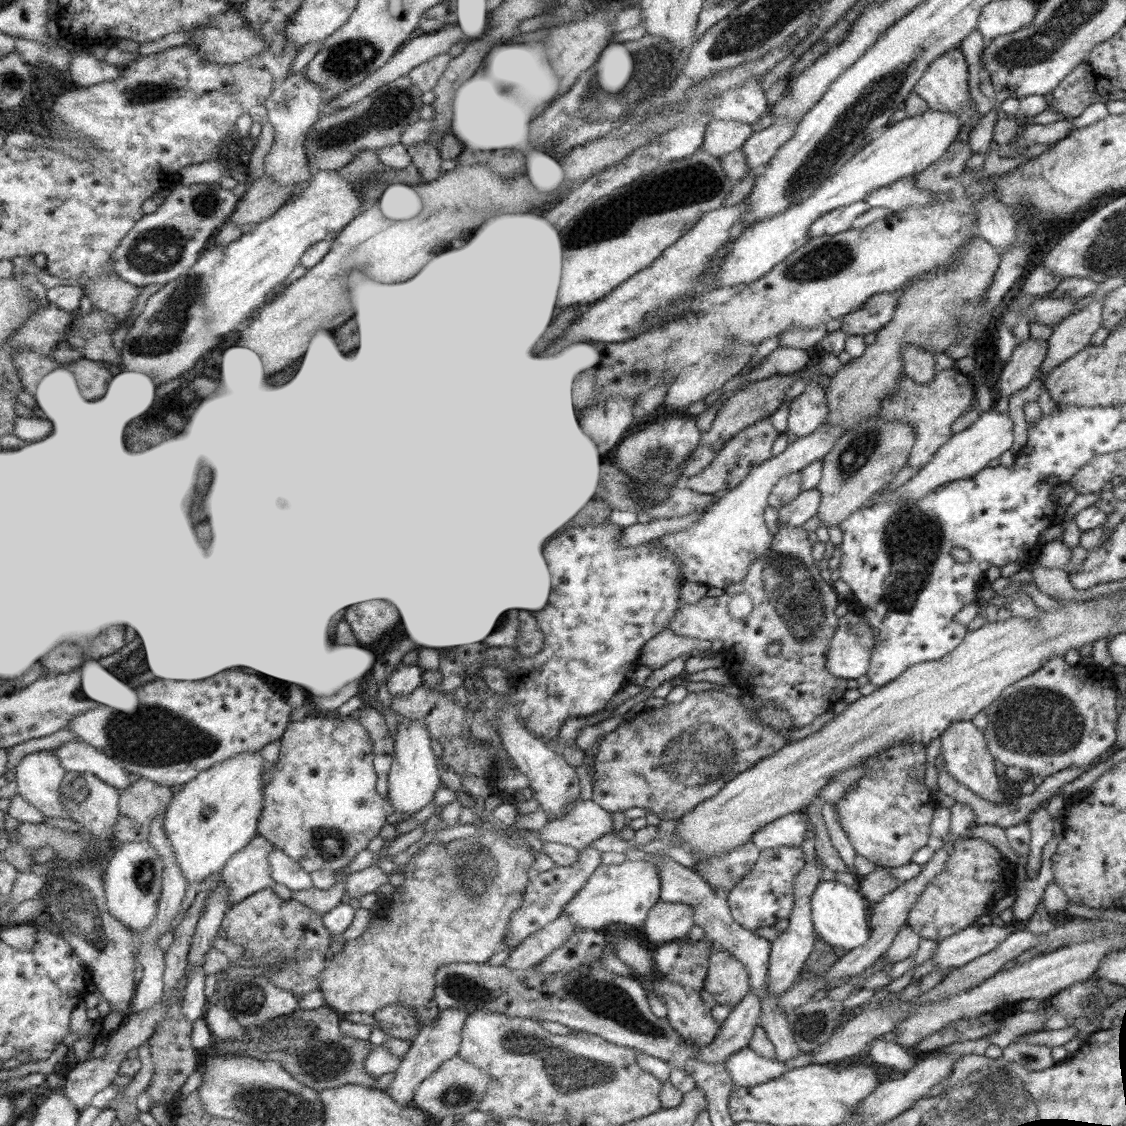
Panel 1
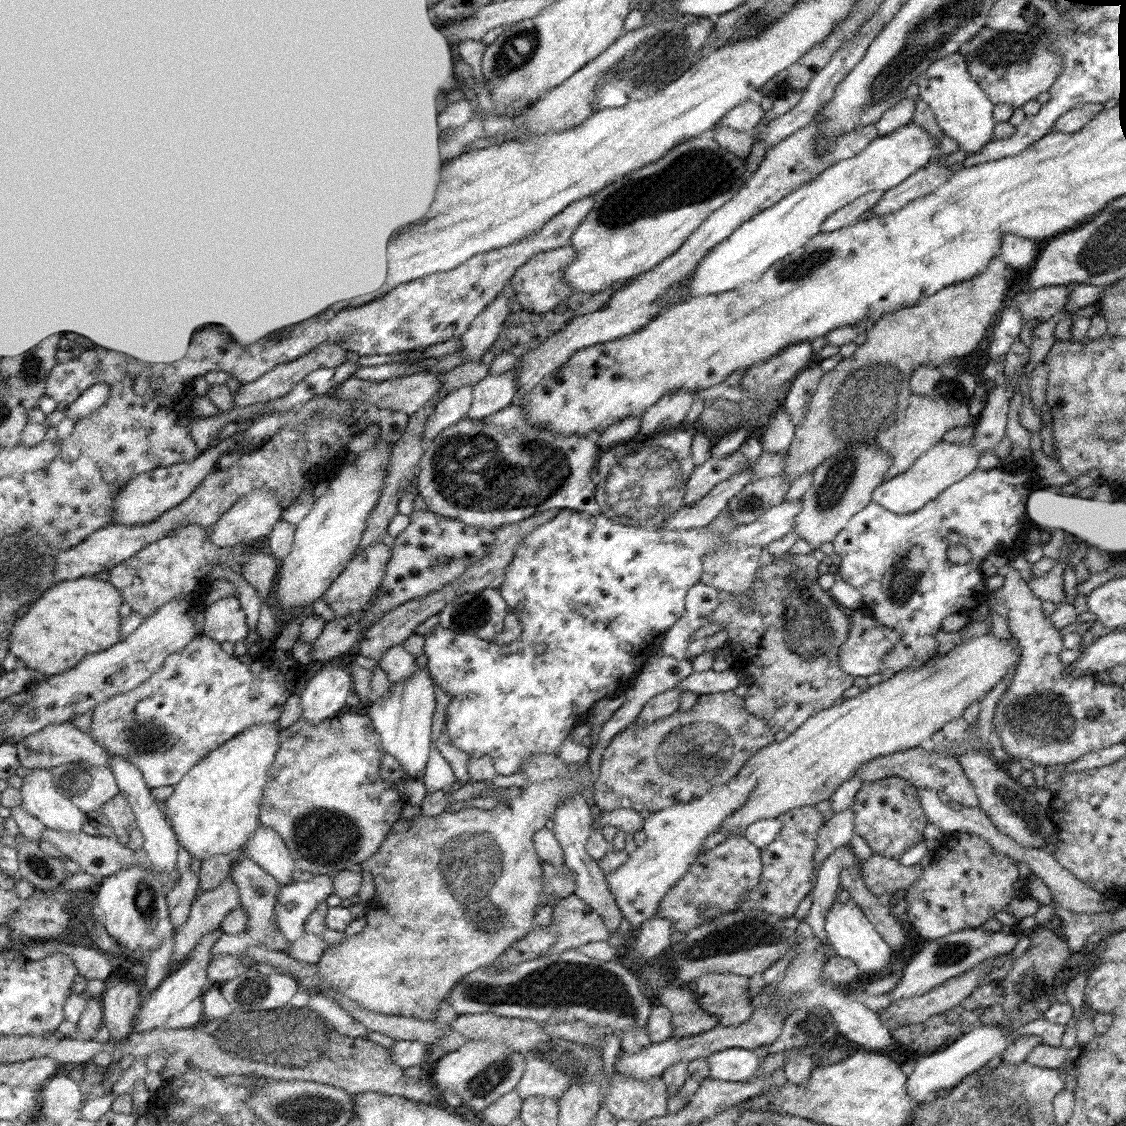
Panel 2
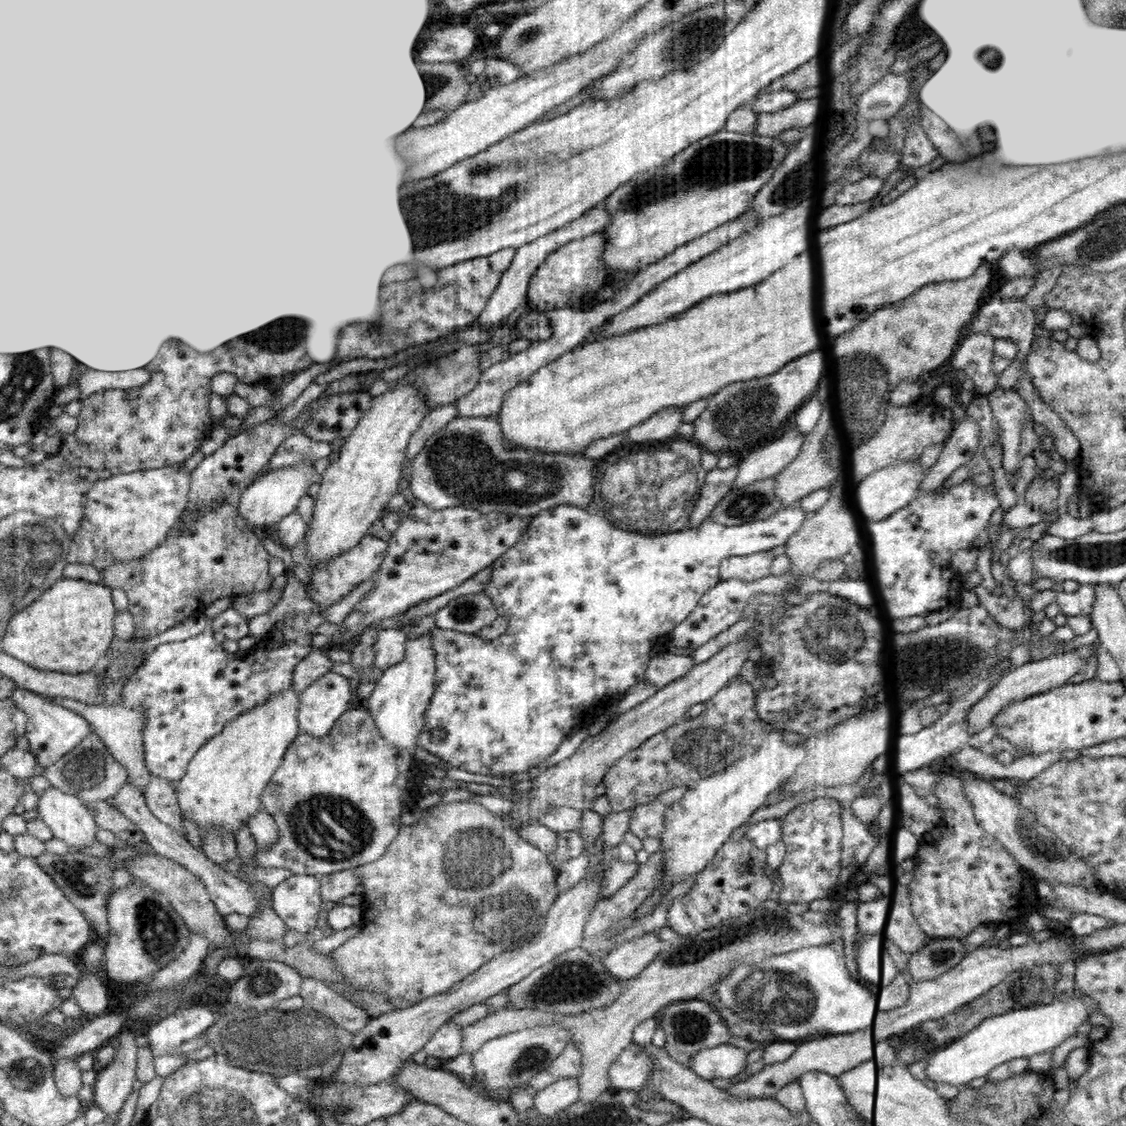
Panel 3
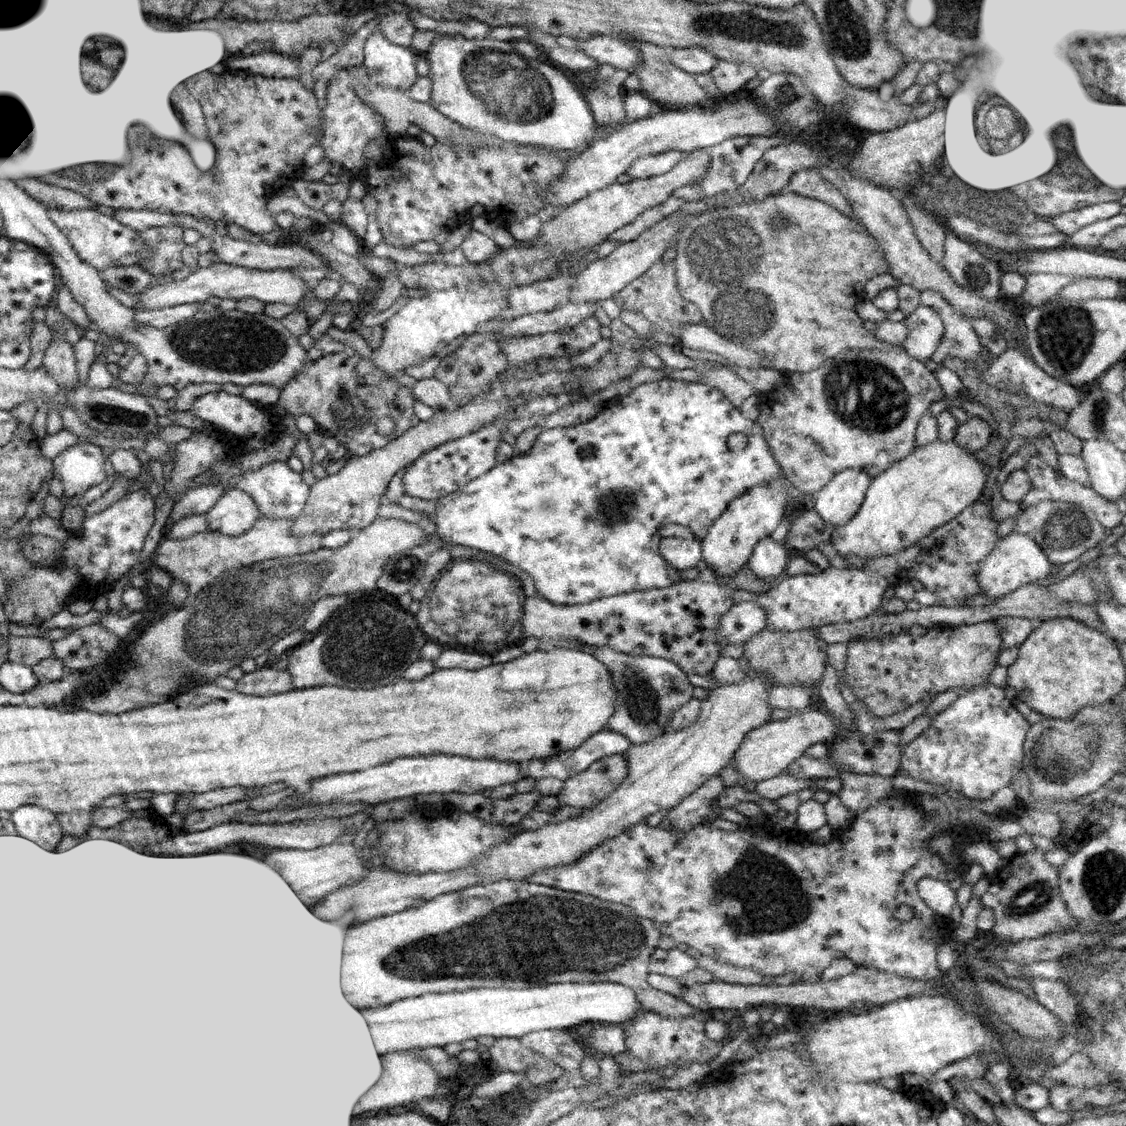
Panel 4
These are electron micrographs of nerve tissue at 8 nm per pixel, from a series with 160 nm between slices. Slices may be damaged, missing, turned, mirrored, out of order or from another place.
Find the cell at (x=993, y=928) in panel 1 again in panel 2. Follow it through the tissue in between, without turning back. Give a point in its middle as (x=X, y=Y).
(x=942, y=959)

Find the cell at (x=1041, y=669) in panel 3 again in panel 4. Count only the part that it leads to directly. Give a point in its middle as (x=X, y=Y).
(x=223, y=279)

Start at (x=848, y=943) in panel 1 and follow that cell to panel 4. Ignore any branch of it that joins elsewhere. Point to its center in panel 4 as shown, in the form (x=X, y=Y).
(x=389, y=64)

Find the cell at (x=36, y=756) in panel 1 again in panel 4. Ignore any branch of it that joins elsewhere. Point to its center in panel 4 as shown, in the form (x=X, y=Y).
(x=1108, y=470)

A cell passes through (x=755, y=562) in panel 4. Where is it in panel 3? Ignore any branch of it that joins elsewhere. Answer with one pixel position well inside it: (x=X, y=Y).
(x=391, y=649)

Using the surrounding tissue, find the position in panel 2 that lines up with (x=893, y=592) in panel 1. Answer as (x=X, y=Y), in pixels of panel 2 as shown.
(x=893, y=592)

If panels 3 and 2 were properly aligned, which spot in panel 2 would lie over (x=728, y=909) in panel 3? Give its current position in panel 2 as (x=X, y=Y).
(x=721, y=909)

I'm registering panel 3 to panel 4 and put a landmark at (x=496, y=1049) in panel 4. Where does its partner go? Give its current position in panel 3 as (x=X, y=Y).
(x=474, y=82)

